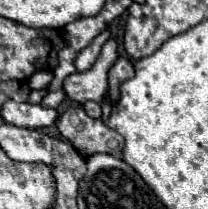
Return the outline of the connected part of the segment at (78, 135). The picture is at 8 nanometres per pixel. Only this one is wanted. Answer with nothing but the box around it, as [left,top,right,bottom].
[58,107,124,155]

